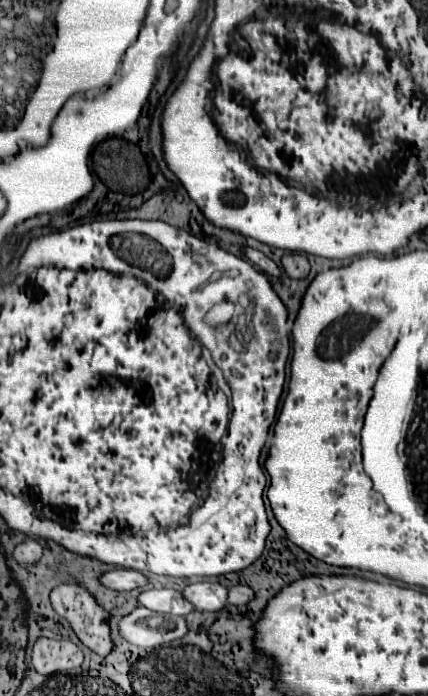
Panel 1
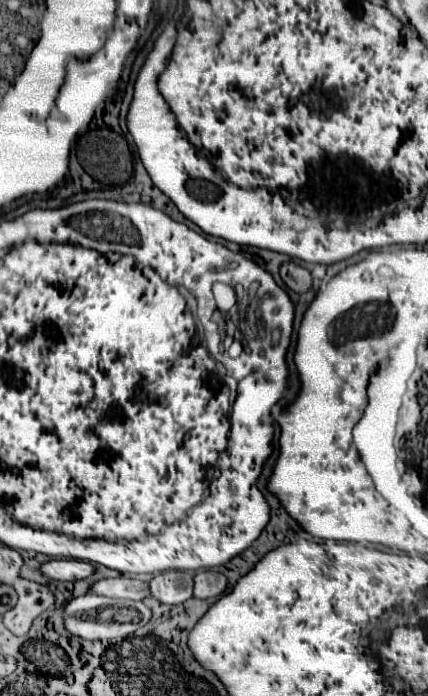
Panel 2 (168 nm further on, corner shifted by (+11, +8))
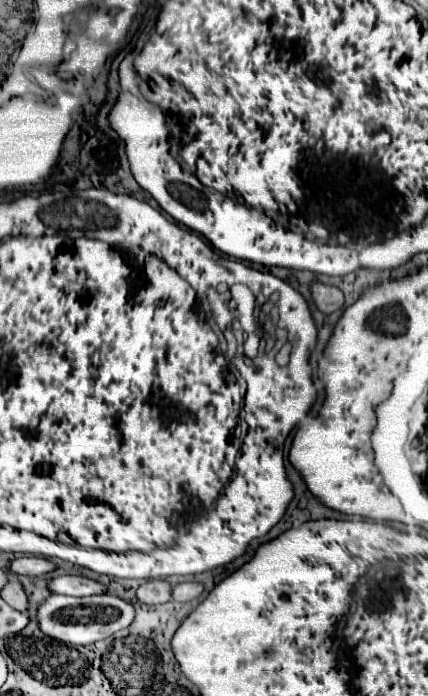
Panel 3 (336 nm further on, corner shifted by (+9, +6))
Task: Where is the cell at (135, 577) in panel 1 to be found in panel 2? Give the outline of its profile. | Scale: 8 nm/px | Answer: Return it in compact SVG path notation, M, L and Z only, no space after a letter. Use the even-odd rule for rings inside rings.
M53 559L41 565L41 571L55 581L79 581L93 575L95 567L91 563L75 561L75 559Z

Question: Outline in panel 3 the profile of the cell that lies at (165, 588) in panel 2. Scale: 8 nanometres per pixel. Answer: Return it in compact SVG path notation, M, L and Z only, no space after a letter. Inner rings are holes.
M153 579L153 581L145 581L139 589L137 589L137 599L141 603L147 605L159 605L171 599L171 583L165 579Z

